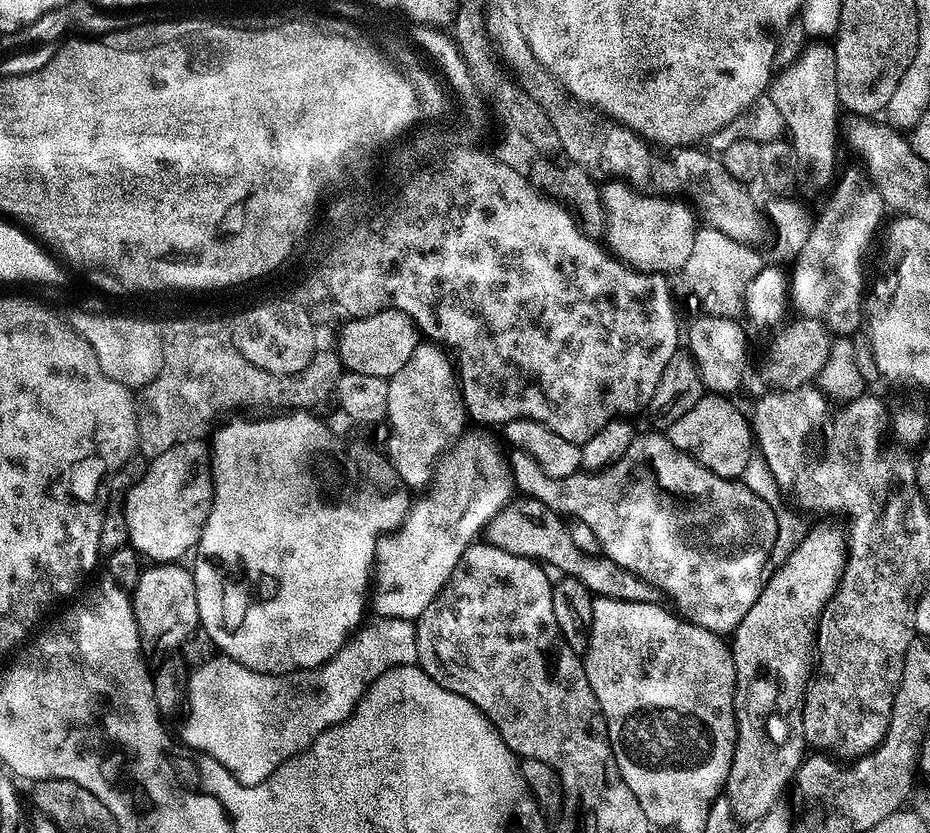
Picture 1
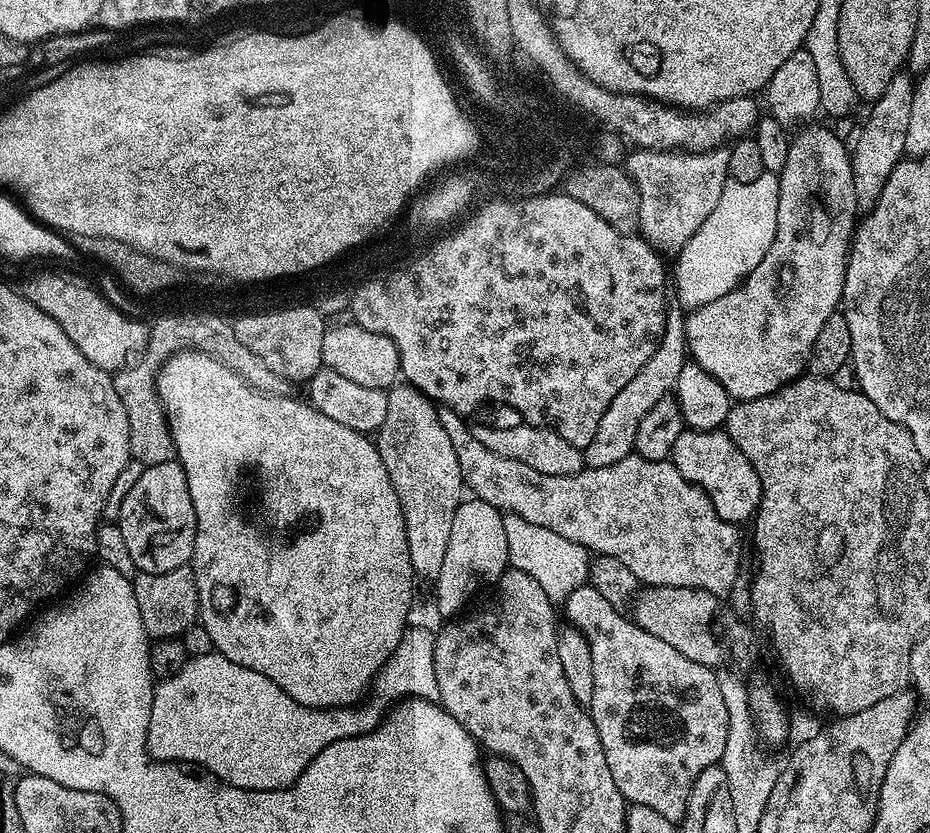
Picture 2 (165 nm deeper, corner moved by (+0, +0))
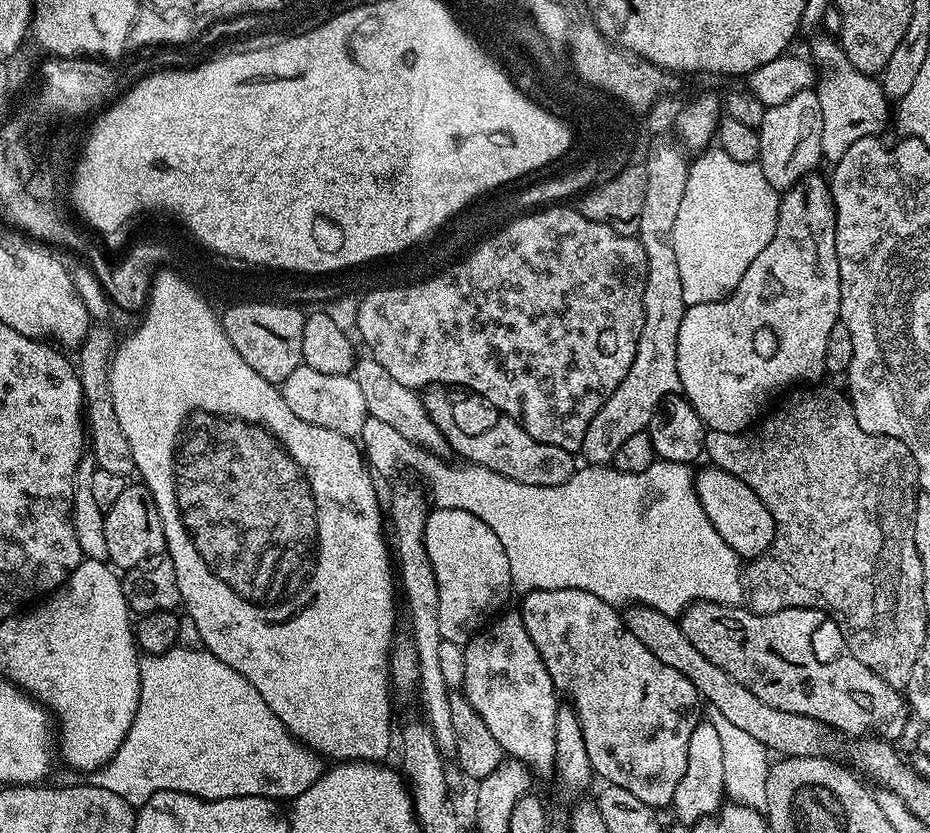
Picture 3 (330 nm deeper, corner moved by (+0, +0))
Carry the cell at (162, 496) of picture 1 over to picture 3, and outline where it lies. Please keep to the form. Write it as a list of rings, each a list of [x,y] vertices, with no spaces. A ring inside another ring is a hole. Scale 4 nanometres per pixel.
[[[142,482],[135,483],[125,483],[121,496],[104,514],[108,560],[120,570],[139,568],[157,559],[166,548],[158,506],[148,487]]]

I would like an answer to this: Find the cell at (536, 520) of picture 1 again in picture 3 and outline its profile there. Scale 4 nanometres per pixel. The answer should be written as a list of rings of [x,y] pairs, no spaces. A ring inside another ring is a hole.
[[[694,600],[678,617],[682,634],[690,640],[692,646],[714,666],[730,674],[734,682],[746,686],[754,698],[762,698],[766,706],[774,706],[790,714],[802,714],[814,718],[825,728],[845,732],[851,738],[879,738],[889,742],[904,732],[910,720],[910,709],[905,697],[897,689],[891,688],[870,666],[862,666],[858,658],[843,654],[829,664],[823,664],[816,657],[816,648],[812,639],[816,631],[826,621],[826,614],[820,608],[783,608],[777,612],[763,614],[753,612],[744,606],[735,604],[715,604],[709,600]]]

